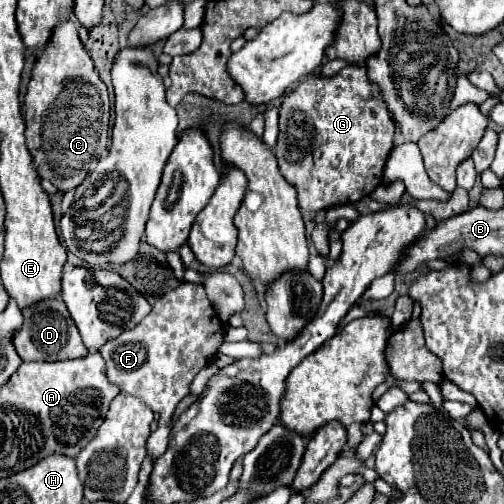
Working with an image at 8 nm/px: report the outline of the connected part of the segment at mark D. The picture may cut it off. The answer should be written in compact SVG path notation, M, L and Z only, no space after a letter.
M60 295L24 311L24 325L14 337L14 345L18 347L18 355L24 361L64 361L88 355L88 349L82 343L76 323L70 319L70 313Z

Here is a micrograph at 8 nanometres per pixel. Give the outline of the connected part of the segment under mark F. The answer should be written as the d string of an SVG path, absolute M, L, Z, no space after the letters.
M184 281L174 291L162 295L136 327L126 329L122 335L110 339L98 349L106 361L106 375L110 383L118 385L122 393L142 399L160 415L160 429L150 435L146 445L148 457L152 461L166 453L170 417L180 399L188 395L196 373L214 357L222 337L224 327L208 301L204 287L200 283Z

